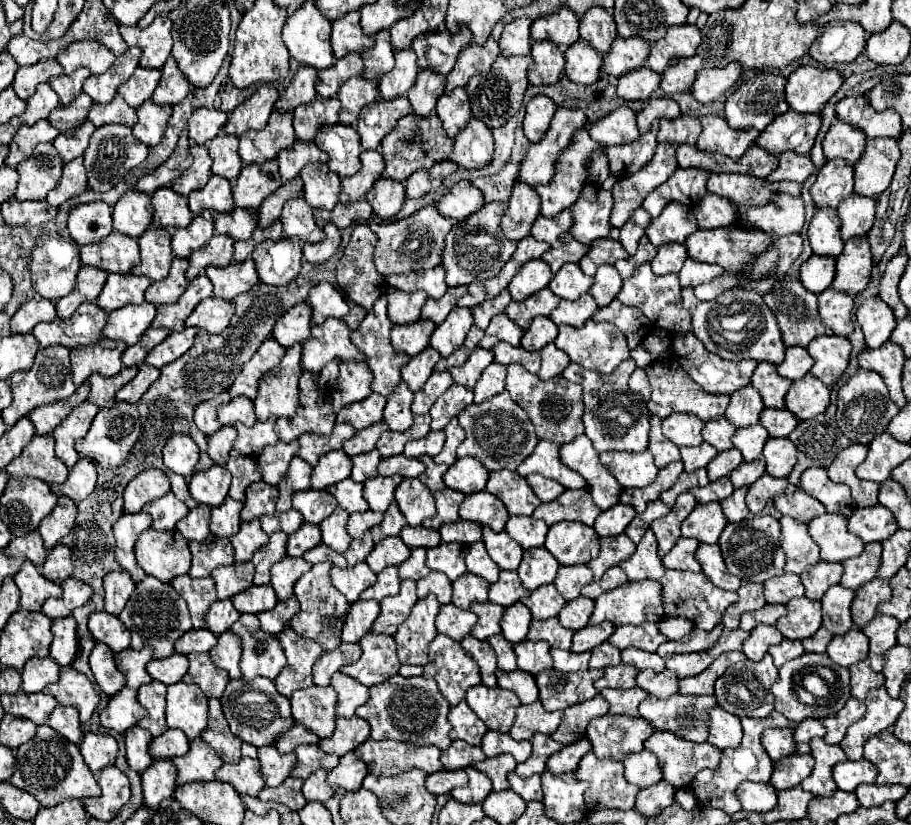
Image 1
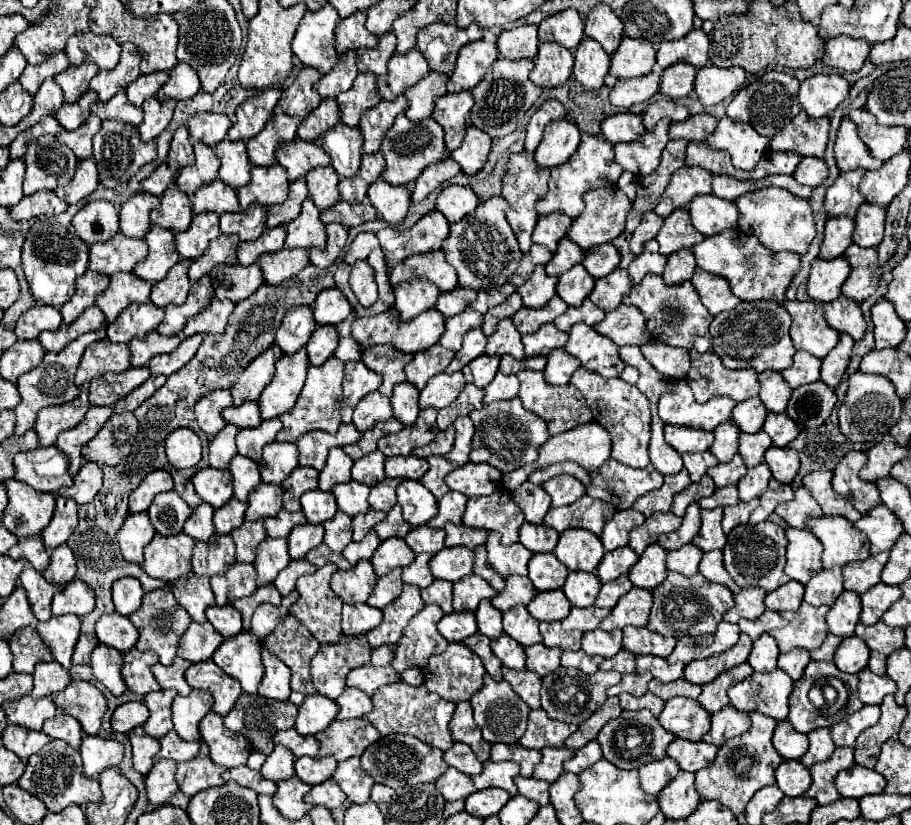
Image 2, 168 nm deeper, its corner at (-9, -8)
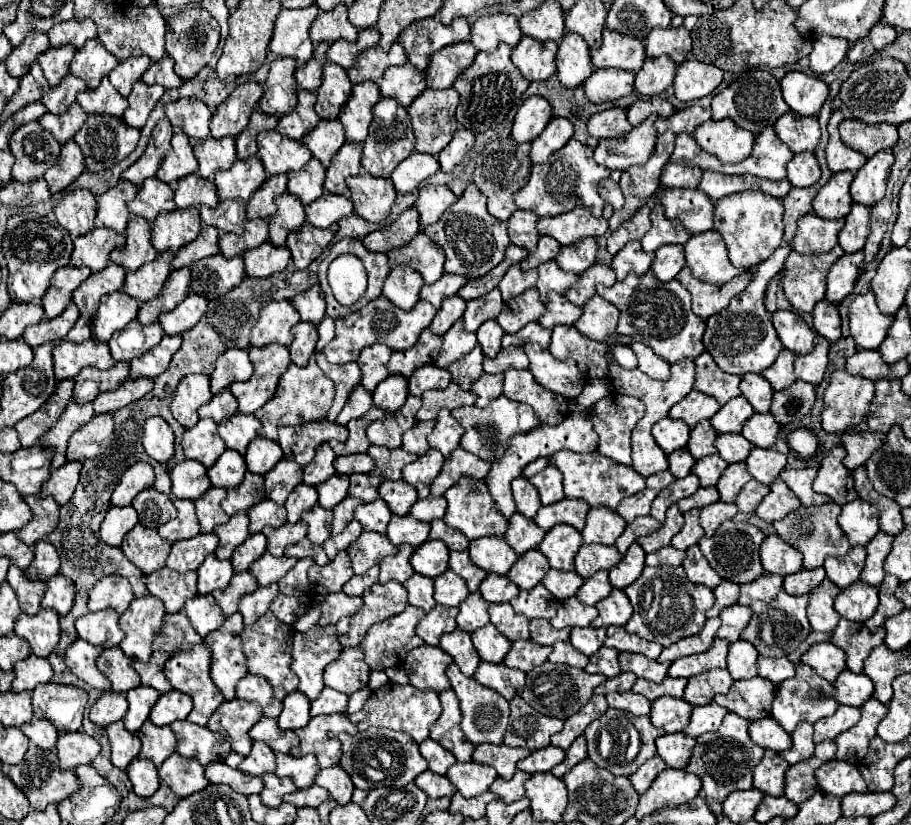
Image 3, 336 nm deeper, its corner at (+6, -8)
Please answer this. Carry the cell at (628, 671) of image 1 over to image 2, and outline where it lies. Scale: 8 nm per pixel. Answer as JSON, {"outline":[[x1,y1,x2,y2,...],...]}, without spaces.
{"outline":[[631,673,631,675,623,675,621,683,617,683,615,687,607,689,607,697,611,695,621,695,621,693,631,693,635,697,641,697,647,693,647,683,651,681,651,673]]}

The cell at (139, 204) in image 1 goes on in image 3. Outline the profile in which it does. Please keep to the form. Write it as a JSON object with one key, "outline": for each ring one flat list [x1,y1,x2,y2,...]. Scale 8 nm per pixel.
{"outline":[[118,181,118,185,110,187,106,193,96,197,98,207,96,207,96,219,100,225,114,229,118,233,124,233,130,211,128,211,128,201,132,201,138,193,138,187,132,185,130,181]]}

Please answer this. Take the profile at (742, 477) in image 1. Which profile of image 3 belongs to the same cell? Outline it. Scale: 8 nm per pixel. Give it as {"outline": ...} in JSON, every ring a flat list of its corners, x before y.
{"outline":[[730,463,724,471,724,475,720,477,720,481,716,483,716,489,720,493,720,501,724,503,734,503,736,495,740,493,740,489,750,481,750,473,746,471,746,463]]}

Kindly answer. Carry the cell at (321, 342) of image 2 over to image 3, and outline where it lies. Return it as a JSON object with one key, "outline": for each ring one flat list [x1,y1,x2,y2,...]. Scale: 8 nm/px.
{"outline":[[300,321,298,325,292,327,292,335,294,335,294,341,292,341,292,345,288,347,288,349,290,349,292,363,296,363,296,365,306,365,308,359,310,359,310,355,312,355,314,349,316,349,316,341,318,341,316,325,314,325,314,323,304,323,304,321]]}

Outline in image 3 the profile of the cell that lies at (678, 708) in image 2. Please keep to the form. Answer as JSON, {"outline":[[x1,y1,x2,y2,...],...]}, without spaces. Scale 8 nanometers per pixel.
{"outline":[[660,697,652,701,650,719,654,727,664,729,666,733,684,731,684,725,688,725,692,707,684,699,672,699,672,697]]}

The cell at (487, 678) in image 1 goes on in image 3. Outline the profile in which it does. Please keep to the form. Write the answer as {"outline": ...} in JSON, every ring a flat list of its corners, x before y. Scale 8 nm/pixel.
{"outline":[[454,629,452,633,448,635,442,635,440,637,440,647,452,655,454,663,460,667,460,671,468,677,474,675,476,671,476,665,480,663,480,657,470,641,470,633,462,631,462,629]]}

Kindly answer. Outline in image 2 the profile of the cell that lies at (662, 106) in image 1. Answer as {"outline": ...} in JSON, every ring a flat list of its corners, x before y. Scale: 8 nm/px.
{"outline":[[655,101,647,107,647,111,643,113,643,125,647,131,651,131,655,127,655,123,659,119,671,119,671,121,685,121,689,117,689,111,685,105,679,105,675,101]]}

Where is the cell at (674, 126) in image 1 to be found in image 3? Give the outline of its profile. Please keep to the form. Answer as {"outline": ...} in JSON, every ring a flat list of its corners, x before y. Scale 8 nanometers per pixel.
{"outline":[[692,105,692,107,686,107,682,111,676,111,672,117,666,117,666,119,658,117,656,119,656,129,658,129,658,133,664,133,664,131,694,133,694,129,698,125,702,125,704,121,708,121,710,117,712,117,710,109,702,109,700,105]]}

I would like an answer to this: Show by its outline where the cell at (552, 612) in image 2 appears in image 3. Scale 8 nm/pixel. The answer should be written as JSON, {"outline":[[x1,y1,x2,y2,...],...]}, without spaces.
{"outline":[[538,583,534,589,530,591,520,591,518,597,514,597,510,601,510,605,526,615,528,619,534,619,534,617,542,617,542,619,550,619,552,615,556,615,556,597,542,585]]}

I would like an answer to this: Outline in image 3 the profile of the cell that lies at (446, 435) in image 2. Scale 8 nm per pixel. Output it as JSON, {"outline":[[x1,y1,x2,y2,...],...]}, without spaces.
{"outline":[[418,421,412,429,408,429,402,437,402,447,410,453,416,453,416,455,424,455,428,453,430,445,426,441,426,437,432,433,434,429,434,421]]}

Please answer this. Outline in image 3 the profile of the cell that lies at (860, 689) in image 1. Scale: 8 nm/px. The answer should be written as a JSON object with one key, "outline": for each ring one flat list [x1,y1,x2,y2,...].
{"outline":[[844,669,838,679,834,681,834,699,840,705,850,705,850,707,860,707,864,701,872,697,872,681,864,673,852,673,850,669]]}

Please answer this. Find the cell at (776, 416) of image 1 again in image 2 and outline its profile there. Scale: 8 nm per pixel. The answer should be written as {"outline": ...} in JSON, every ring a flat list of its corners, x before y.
{"outline":[[769,413,763,429,773,439,775,447,787,447,801,431,799,425,791,417,787,417,787,413]]}

